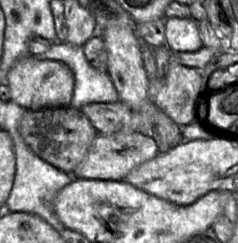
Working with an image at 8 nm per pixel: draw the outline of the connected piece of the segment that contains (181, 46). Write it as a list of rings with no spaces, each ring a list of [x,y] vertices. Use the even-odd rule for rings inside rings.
[[[165,18],[166,46],[171,52],[193,52],[203,47],[202,38],[193,18]]]

